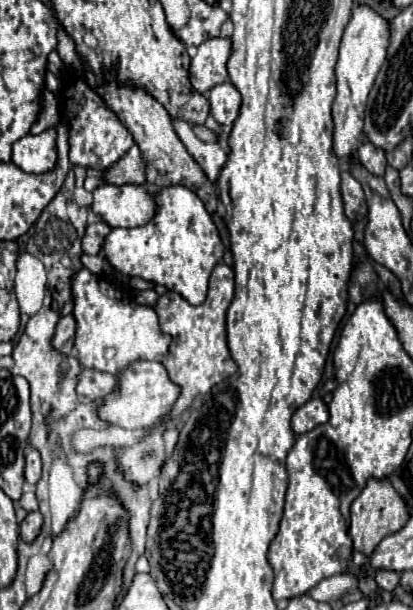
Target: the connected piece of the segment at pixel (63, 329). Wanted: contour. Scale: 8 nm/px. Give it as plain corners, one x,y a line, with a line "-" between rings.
73,315
61,317
55,333
55,347
59,347
63,353
71,353
73,343
75,343
75,331
77,331
77,321

